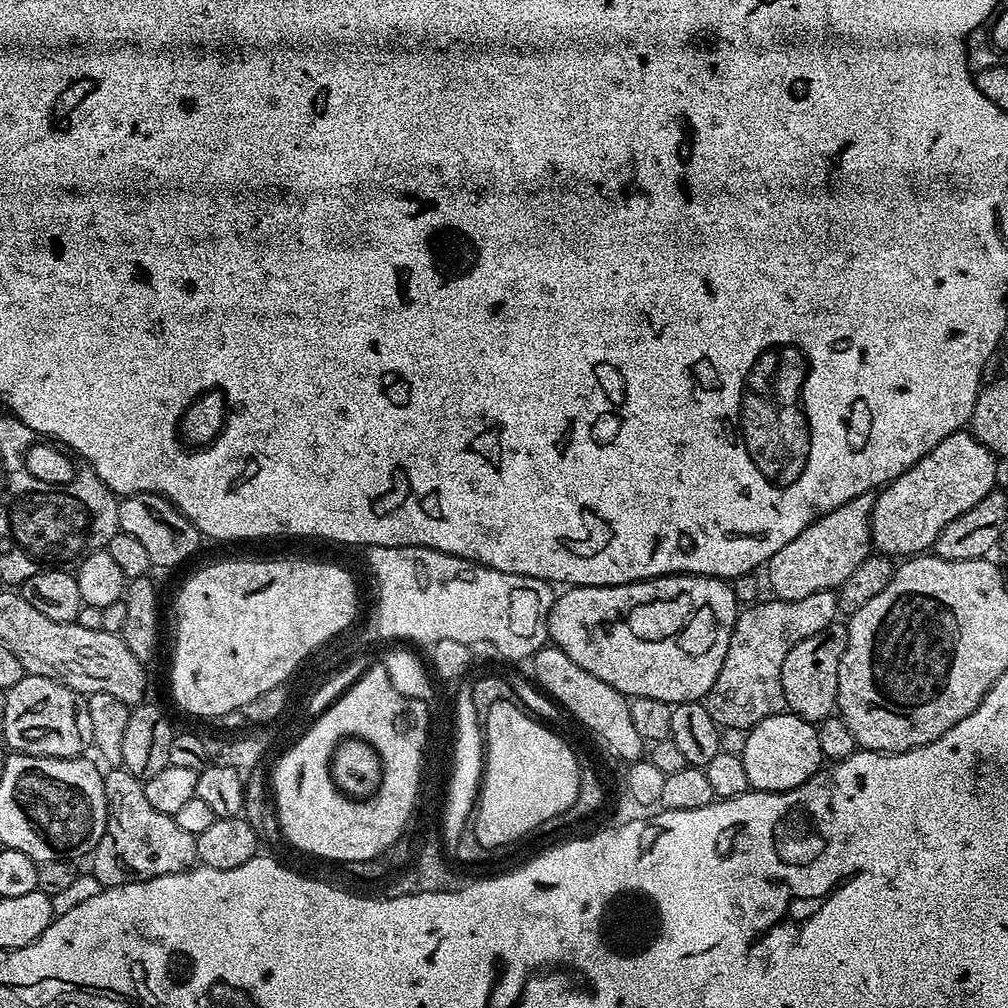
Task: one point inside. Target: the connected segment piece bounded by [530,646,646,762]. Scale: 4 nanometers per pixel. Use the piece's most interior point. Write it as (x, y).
(605, 711)

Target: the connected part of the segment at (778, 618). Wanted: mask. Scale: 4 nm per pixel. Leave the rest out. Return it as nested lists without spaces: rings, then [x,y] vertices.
[[[835,591],[809,594],[797,600],[764,598],[747,605],[737,615],[722,670],[718,670],[718,678],[714,678],[714,686],[706,697],[710,718],[724,730],[747,730],[762,722],[762,718],[785,711],[782,662],[786,662],[786,654],[790,654],[802,638],[810,638],[837,623],[839,612],[840,601]]]

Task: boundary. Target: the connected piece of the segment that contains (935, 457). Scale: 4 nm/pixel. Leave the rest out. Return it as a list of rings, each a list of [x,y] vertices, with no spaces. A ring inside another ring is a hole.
[[[961,430],[942,438],[942,442],[938,442],[938,446],[930,450],[930,454],[923,456],[917,464],[910,466],[910,470],[906,470],[875,493],[870,517],[873,549],[893,558],[911,558],[927,553],[935,545],[938,534],[942,534],[942,530],[950,526],[950,522],[954,522],[958,514],[978,506],[978,502],[982,502],[982,498],[986,498],[986,494],[997,487],[996,463],[996,453],[975,440],[971,431]]]

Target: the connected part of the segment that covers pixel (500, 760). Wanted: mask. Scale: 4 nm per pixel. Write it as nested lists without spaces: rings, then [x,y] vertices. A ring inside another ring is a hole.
[[[502,707],[495,718],[488,721],[488,740],[492,740],[492,764],[488,764],[488,788],[484,788],[484,808],[480,808],[481,849],[500,848],[523,838],[547,820],[563,817],[564,811],[578,798],[581,761],[576,761],[572,748],[556,732],[527,716],[523,707]]]

